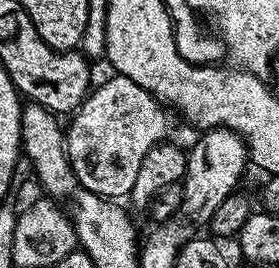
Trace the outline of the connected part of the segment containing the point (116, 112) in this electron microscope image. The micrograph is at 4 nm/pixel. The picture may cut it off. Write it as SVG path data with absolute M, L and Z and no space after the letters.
M117 74L111 77L99 88L97 85L78 111L69 117L74 129L66 132L66 152L74 167L74 177L82 187L97 196L126 198L132 186L136 186L136 174L140 162L144 162L144 154L167 139L170 124L166 121L163 101L144 90L144 86L136 86L132 78Z

